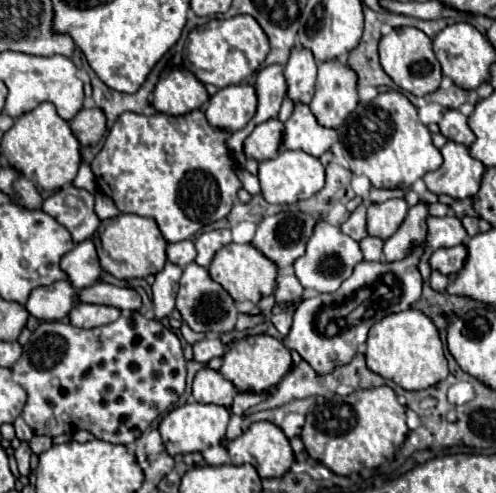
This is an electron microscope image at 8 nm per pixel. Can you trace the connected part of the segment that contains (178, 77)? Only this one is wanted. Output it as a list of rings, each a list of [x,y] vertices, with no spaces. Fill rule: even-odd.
[[[172,68],[160,74],[154,88],[154,108],[168,116],[182,116],[208,102],[204,84],[186,68]]]

